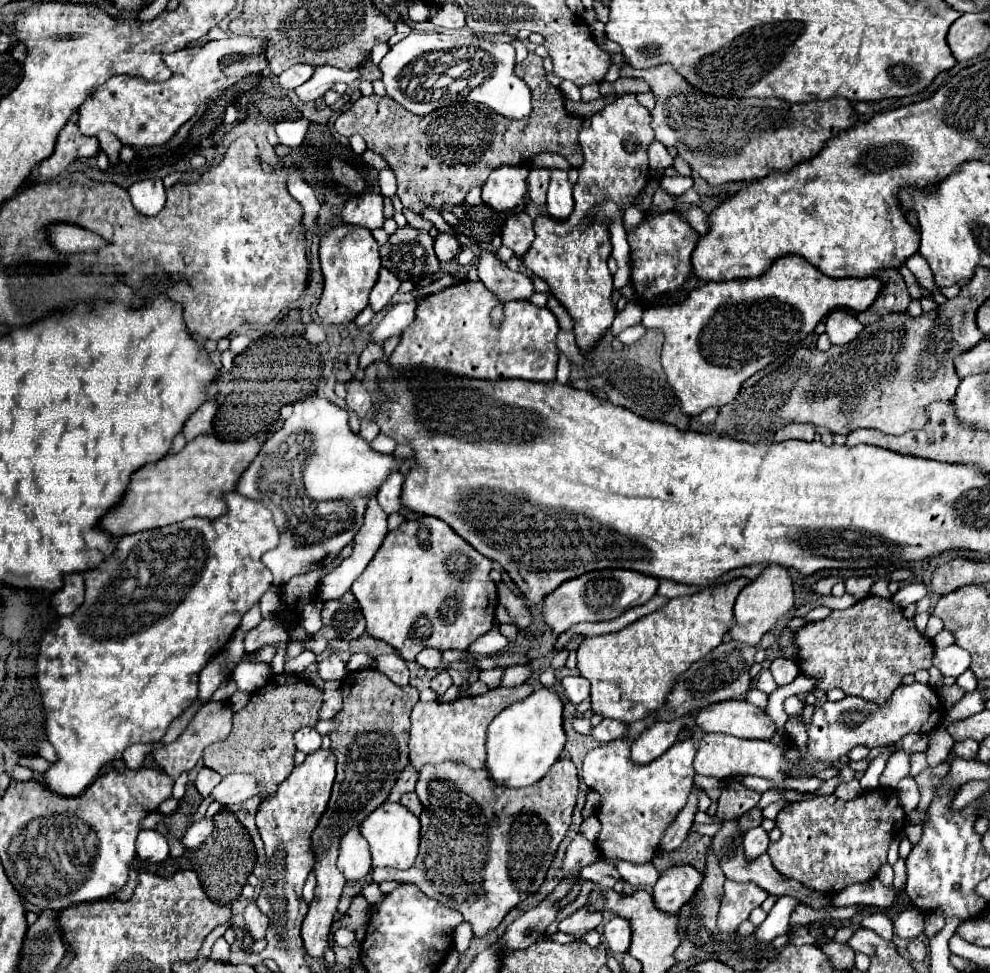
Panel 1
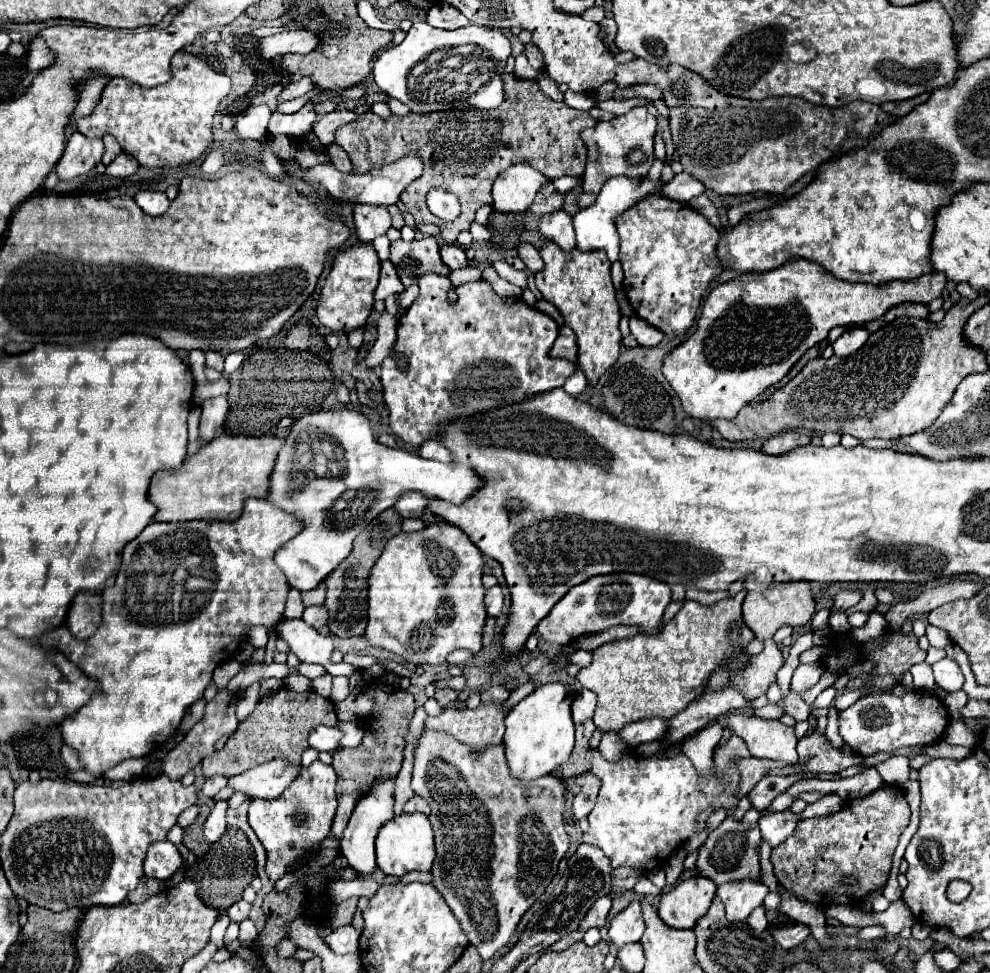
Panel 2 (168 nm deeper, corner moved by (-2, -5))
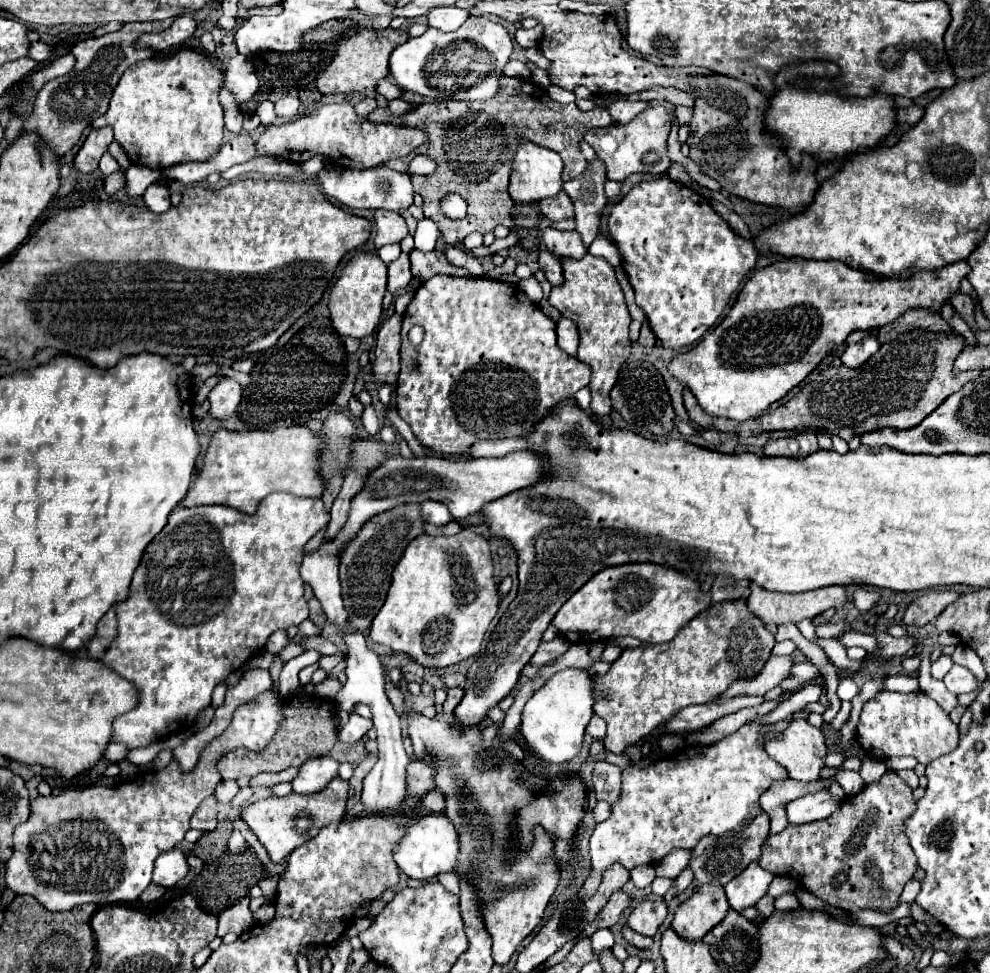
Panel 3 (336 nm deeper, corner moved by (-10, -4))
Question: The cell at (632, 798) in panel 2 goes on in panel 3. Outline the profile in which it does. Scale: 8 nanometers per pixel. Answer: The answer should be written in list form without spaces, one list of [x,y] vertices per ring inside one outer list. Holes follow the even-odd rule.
[[[746,724],[716,744],[692,746],[648,768],[628,766],[622,772],[622,796],[612,804],[612,816],[596,824],[590,838],[592,874],[582,886],[582,898],[594,896],[602,874],[616,862],[632,870],[640,864],[660,862],[674,848],[692,850],[704,836],[744,830],[762,812],[760,796],[772,782],[788,778],[786,768],[764,750],[772,738],[782,738],[782,730],[766,724]]]

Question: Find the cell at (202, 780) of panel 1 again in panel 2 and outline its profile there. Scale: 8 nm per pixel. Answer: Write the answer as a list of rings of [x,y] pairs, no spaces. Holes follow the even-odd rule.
[[[214,775],[214,777],[208,777],[208,779],[204,781],[202,793],[204,793],[208,799],[212,799],[222,787],[226,787],[226,777],[222,777],[222,775]]]

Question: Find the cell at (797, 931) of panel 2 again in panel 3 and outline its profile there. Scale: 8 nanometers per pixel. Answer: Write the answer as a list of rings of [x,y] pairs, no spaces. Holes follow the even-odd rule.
[[[786,892],[786,894],[778,896],[774,904],[776,904],[776,910],[796,910],[796,908],[800,906],[798,898],[796,898],[794,894],[790,894],[790,892]]]

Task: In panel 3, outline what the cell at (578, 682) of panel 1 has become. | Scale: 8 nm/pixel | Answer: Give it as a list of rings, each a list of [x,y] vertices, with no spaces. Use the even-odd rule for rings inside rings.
[[[596,714],[592,716],[592,720],[590,720],[590,724],[588,724],[588,734],[592,736],[592,738],[596,738],[596,740],[604,740],[604,736],[606,736],[606,726],[604,726],[604,720],[600,720]]]

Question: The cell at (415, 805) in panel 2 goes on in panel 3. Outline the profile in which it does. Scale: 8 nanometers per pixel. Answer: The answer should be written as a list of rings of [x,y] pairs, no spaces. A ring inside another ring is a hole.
[[[434,790],[432,794],[426,794],[424,800],[422,800],[422,806],[432,812],[432,814],[438,814],[444,810],[444,792],[442,790]]]

